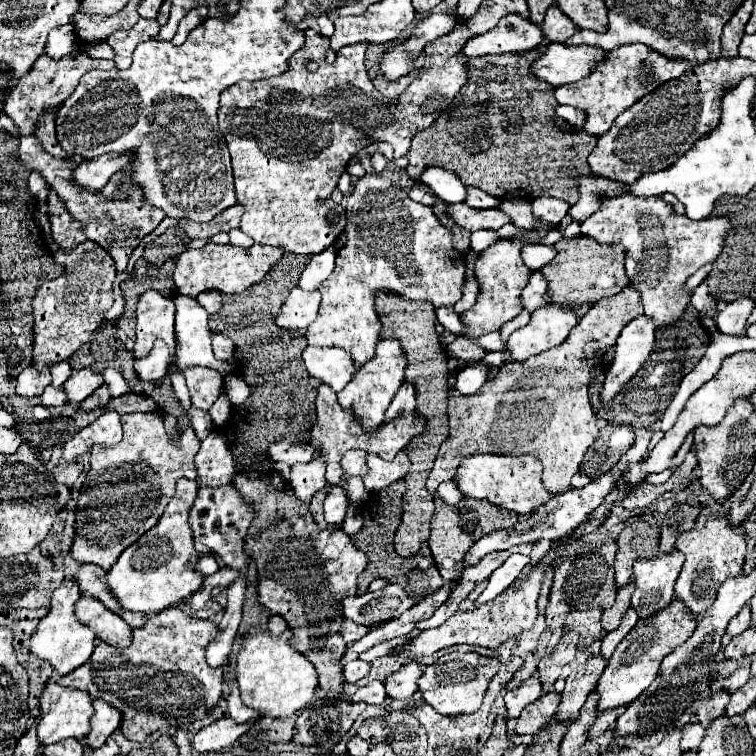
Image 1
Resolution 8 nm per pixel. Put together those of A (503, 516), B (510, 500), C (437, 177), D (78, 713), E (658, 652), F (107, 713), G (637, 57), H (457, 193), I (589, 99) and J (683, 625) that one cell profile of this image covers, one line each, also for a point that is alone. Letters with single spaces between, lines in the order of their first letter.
A
B
C H
D
E J
F
G I

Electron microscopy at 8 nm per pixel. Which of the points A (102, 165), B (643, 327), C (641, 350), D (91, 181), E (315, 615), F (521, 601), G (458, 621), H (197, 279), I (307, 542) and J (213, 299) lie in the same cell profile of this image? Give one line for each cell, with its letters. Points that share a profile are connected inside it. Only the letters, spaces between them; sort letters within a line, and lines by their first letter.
A D
B C
E I
F G
H
J

